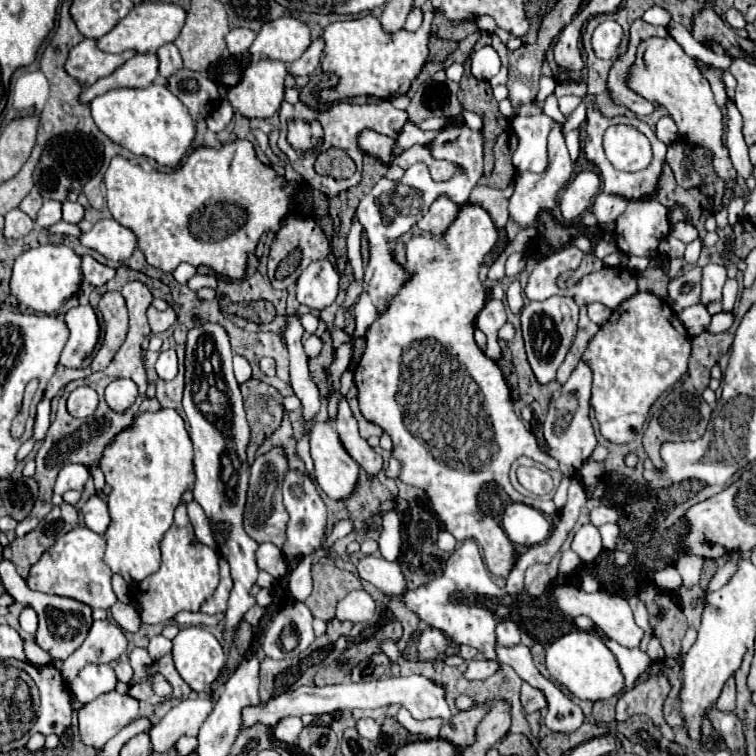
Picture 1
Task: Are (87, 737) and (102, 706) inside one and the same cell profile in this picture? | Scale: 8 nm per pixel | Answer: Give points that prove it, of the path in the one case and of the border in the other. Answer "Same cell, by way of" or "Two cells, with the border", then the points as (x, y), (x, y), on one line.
Same cell, by way of (98, 722)

